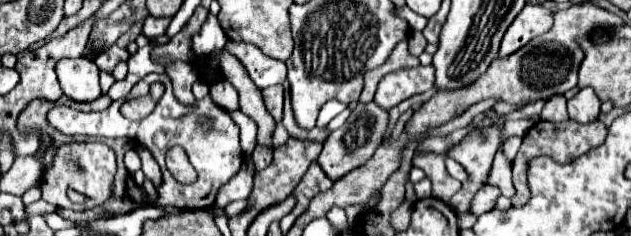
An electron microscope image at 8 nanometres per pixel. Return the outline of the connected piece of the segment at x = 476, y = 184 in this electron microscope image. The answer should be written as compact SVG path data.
M483 126L467 134L459 144L453 144L447 150L447 156L457 160L469 174L461 190L451 198L451 208L455 212L467 212L471 208L473 196L485 186L491 170L491 160L501 142L501 126Z

